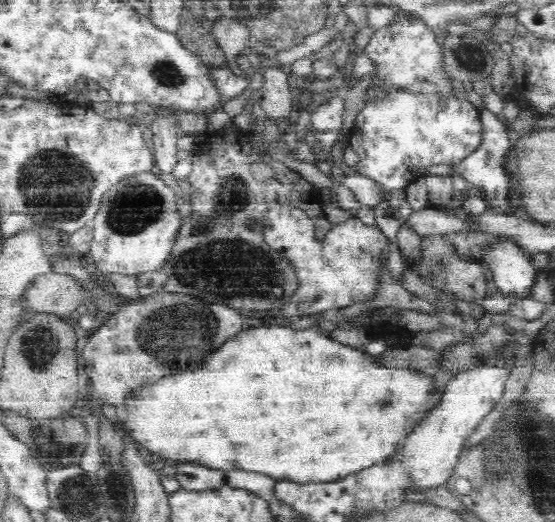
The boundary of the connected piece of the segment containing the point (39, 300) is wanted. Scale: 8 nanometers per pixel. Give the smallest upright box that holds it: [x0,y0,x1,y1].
[23,270,88,318]

